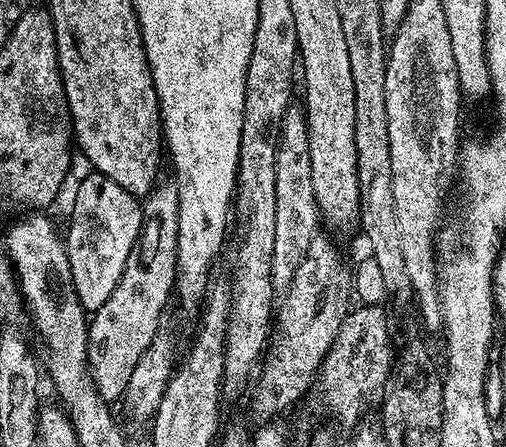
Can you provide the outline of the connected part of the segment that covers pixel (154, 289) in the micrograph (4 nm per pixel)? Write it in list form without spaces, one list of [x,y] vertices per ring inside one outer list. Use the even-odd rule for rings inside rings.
[[[163,180],[152,186],[142,199],[143,227],[139,229],[139,238],[133,244],[133,252],[129,252],[129,260],[125,260],[125,272],[121,272],[121,280],[117,280],[117,288],[113,288],[113,296],[101,304],[89,318],[88,330],[88,364],[92,379],[106,400],[122,399],[129,384],[129,376],[133,376],[133,367],[141,360],[145,348],[149,348],[149,340],[157,332],[164,321],[163,309],[167,300],[172,299],[175,289],[175,273],[177,272],[177,212],[179,211],[179,190],[174,181]]]

